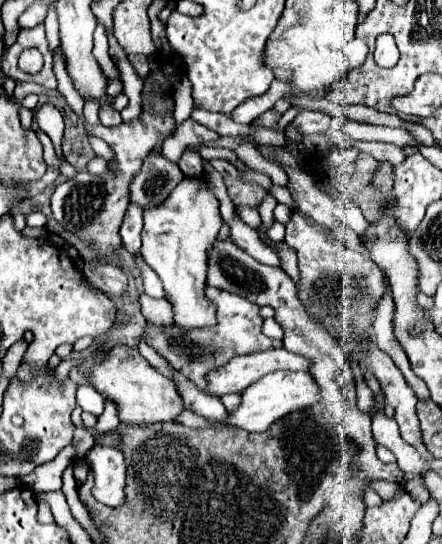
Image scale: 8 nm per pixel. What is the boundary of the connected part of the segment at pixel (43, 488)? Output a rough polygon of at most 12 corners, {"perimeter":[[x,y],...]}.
{"perimeter":[[63,448],[55,460],[23,476],[35,494],[61,490],[61,474],[75,450]]}

